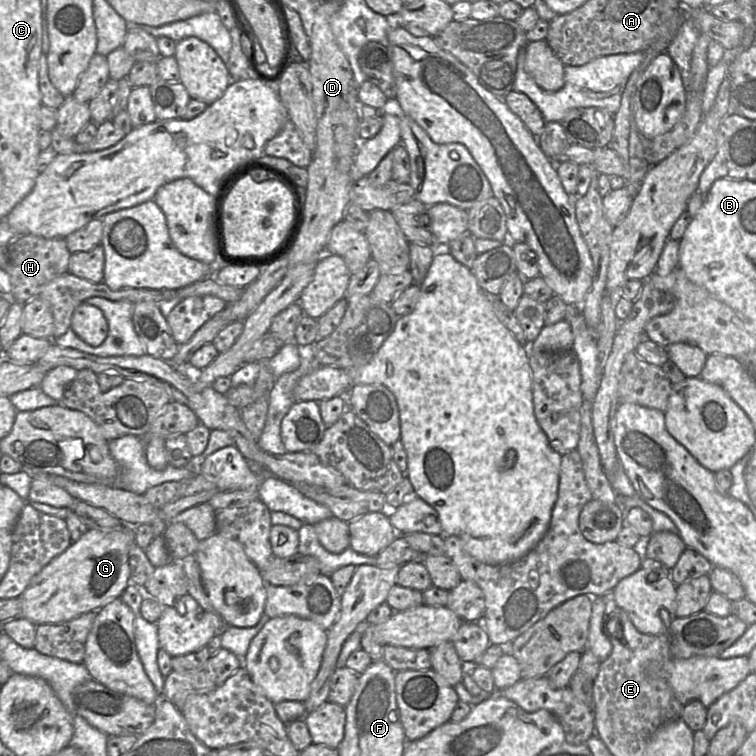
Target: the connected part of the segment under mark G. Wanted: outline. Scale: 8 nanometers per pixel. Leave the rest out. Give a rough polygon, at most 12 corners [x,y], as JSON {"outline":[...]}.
{"outline":[[133,528],[89,529],[32,578],[22,617],[62,623],[121,598]]}

